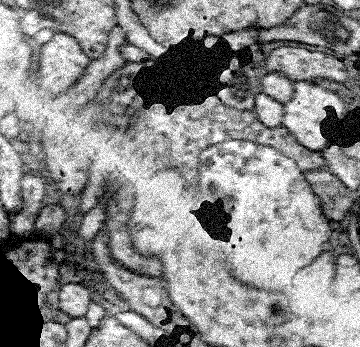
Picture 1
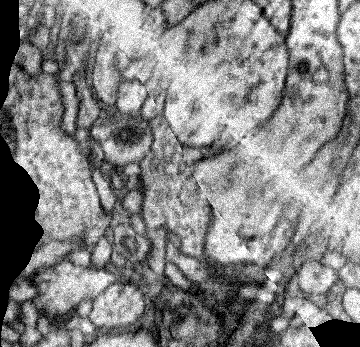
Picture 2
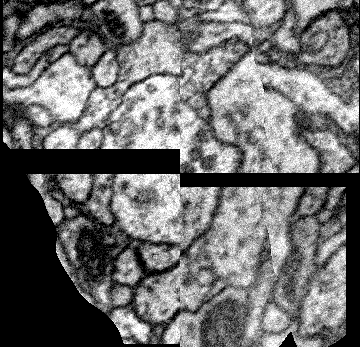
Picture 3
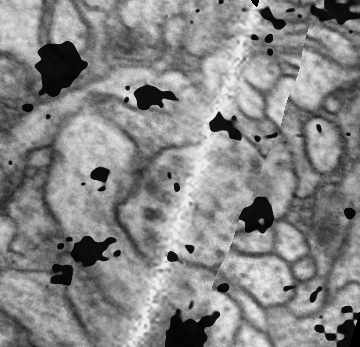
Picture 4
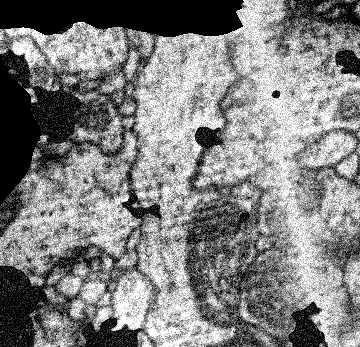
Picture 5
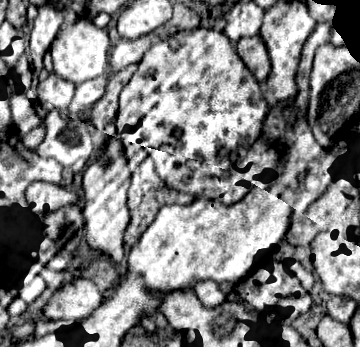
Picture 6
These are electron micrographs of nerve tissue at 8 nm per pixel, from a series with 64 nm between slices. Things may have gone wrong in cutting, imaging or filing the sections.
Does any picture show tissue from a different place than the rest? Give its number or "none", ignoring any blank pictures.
5

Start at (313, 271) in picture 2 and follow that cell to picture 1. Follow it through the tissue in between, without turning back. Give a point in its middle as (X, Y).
(73, 300)

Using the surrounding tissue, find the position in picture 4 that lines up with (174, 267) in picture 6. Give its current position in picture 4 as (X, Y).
(71, 136)

